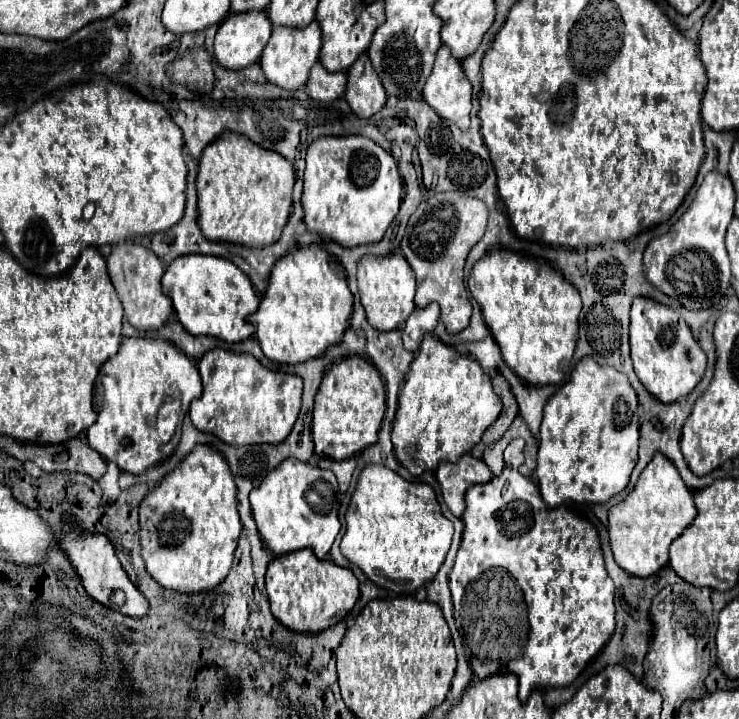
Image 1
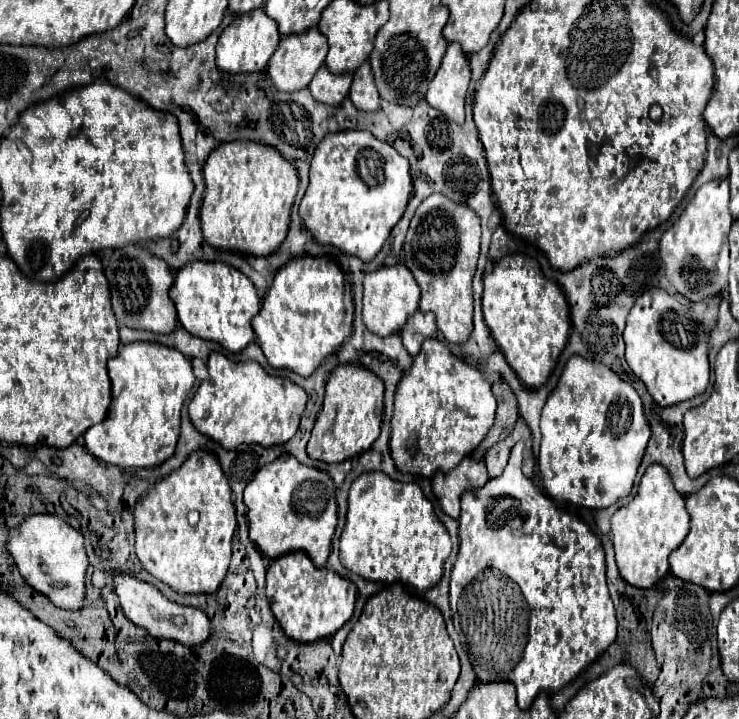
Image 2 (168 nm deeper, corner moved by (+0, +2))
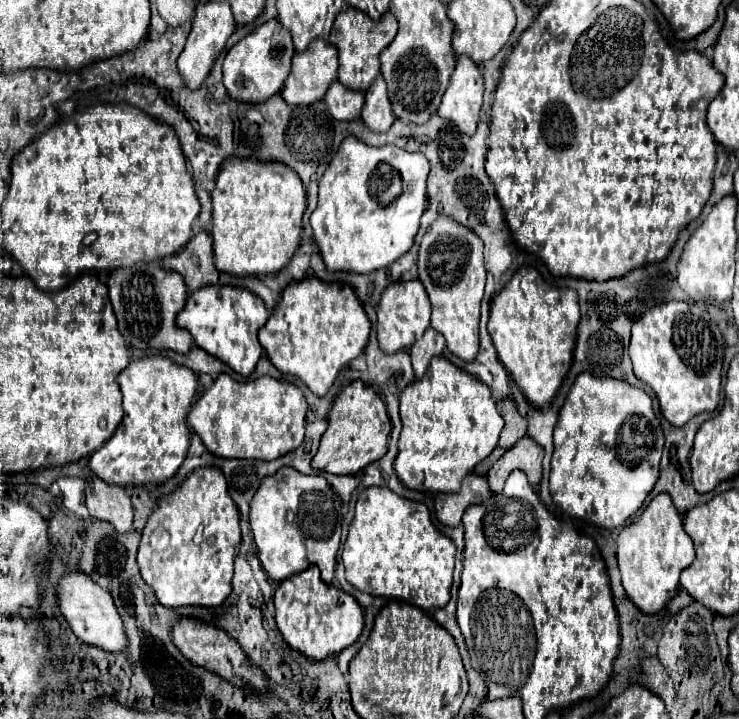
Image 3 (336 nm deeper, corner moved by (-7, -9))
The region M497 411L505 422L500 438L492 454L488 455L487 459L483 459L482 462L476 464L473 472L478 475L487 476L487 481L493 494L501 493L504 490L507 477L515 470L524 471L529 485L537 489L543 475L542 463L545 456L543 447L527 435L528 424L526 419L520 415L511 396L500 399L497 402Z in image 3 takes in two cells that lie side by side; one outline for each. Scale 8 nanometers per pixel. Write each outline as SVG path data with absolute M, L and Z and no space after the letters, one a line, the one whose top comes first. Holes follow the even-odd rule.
M511 396L497 402L497 411L504 419L505 424L492 454L488 455L487 459L483 459L482 462L476 464L473 472L478 475L487 476L493 463L508 452L508 449L511 449L518 440L527 435L528 424L526 419L520 415Z
M526 435L508 449L498 461L495 461L487 474L487 481L493 494L501 493L505 481L512 471L521 470L527 475L532 488L537 489L543 475L543 457L545 451L532 437Z

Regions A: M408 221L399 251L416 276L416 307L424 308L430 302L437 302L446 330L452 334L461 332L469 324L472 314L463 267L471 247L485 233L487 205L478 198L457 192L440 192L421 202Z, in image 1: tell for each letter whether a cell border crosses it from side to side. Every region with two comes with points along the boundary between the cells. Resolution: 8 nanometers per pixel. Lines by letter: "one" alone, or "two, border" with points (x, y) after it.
A: one

